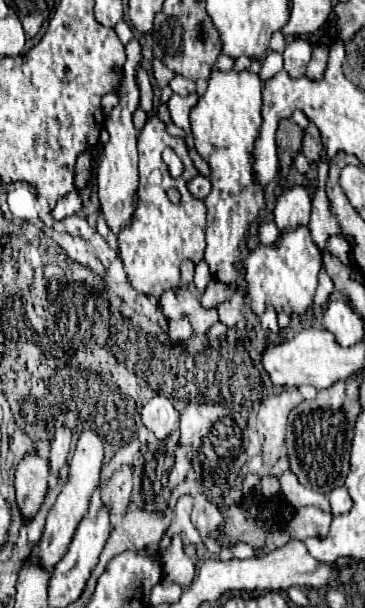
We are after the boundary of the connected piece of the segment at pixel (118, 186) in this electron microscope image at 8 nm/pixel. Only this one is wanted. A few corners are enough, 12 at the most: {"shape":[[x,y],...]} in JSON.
{"shape":[[126,44],[120,104],[106,114],[110,142],[96,172],[100,210],[114,234],[138,200],[140,44]]}

